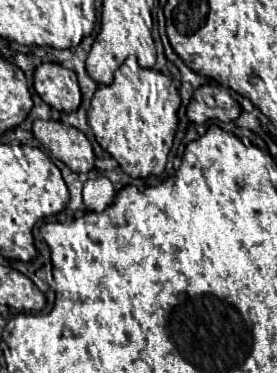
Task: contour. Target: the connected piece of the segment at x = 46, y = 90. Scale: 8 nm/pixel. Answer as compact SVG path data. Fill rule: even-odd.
M41 64L35 70L33 86L37 94L51 108L59 112L75 112L81 104L81 90L77 84L77 74L61 64Z

